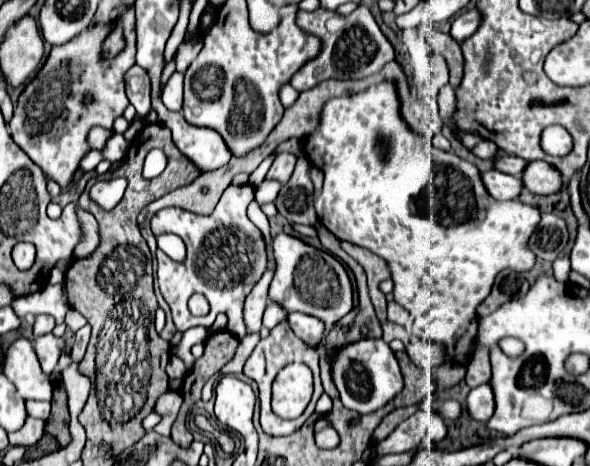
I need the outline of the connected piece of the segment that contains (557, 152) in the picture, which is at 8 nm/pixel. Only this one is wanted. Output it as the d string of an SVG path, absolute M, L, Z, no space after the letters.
M553 124L543 130L541 146L551 156L567 156L573 150L573 138L563 126Z

